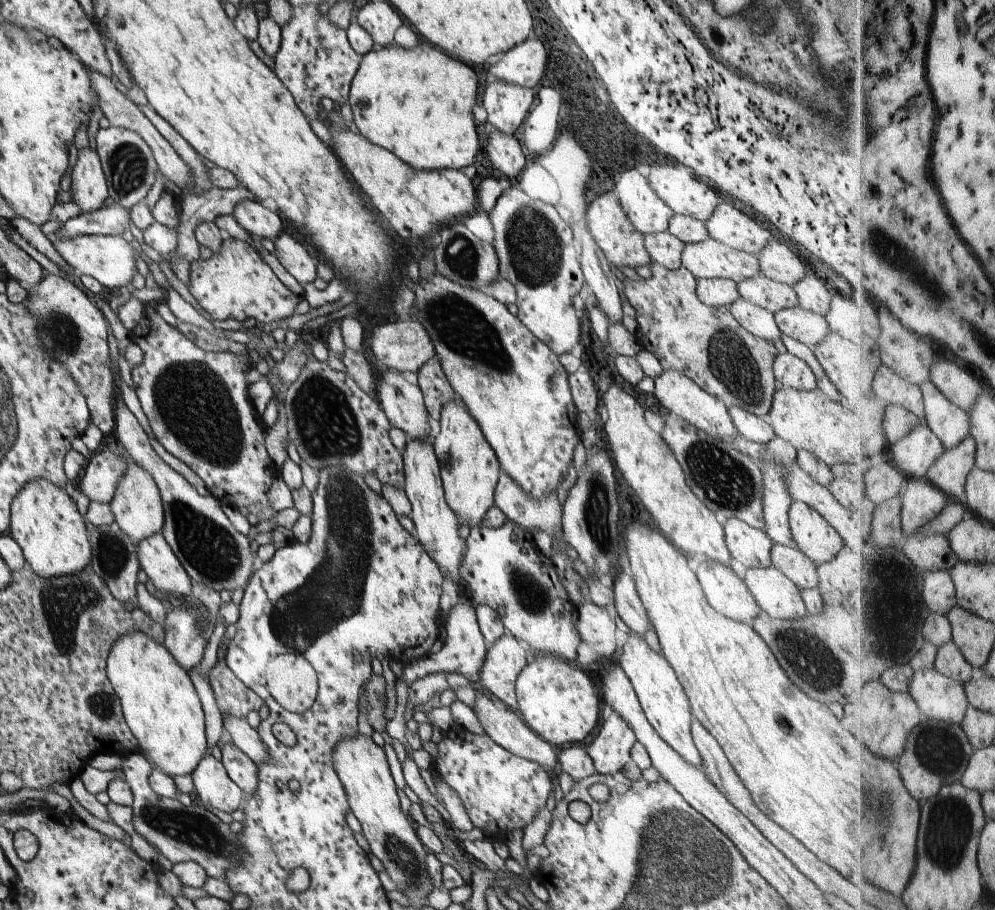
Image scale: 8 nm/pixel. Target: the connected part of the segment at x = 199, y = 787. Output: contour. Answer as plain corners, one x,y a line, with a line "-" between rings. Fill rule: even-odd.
213,755
204,757
191,772
194,792
203,804
231,814
241,808
246,799
245,792
230,780
223,762

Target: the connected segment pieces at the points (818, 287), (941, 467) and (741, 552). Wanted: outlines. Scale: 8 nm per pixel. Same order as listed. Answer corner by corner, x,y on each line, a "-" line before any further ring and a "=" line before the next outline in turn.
804,276
792,288
799,298
799,306
825,317
831,307
836,288
830,282
822,282
816,276
=
970,435
960,446
946,451
930,469
928,478
949,495
966,501
969,476
977,467
978,455
978,439
=
729,518
724,526
725,543
731,558
744,568
769,567
773,541
764,530
754,528
737,518

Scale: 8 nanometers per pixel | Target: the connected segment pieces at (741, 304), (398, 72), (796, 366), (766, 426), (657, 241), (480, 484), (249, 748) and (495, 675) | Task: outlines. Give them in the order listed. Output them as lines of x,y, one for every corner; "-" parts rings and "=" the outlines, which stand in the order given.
738,297
728,306
732,316
738,324
750,334
775,341
780,338
780,329
776,324
774,315
761,306
752,304
745,298
=
419,42
415,47
402,48
396,44
376,47
363,54
349,88
349,103
357,130
371,143
393,152
417,171
460,169
474,162
480,150
472,107
478,96
478,81
471,65
450,58
447,53
=
787,350
778,352
773,360
773,371
777,385
799,391
816,389
816,378
805,361
792,355
=
730,405
726,408
730,413
733,425
737,428
737,434
746,440
764,444
775,436
767,417
746,412
746,409
740,408
738,405
=
668,229
645,235
644,246
651,260
670,270
676,270
681,264
681,254
686,244
676,238
=
458,398
443,406
439,422
440,432
433,447
440,463
445,499
459,524
468,524
470,527
480,525
495,504
495,488
501,466
478,423
=
224,717
223,726
226,738
246,754
257,767
271,759
268,747
260,738
258,731
252,729
247,719
=
505,632
489,647
480,665
478,682
513,711
517,710
515,680
526,664
526,650
518,639

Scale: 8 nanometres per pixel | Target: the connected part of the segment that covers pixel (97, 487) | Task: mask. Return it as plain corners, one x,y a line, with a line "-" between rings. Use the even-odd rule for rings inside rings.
104,448
87,461
83,473
80,474
80,490
91,501
109,503
126,469
125,457
118,457

